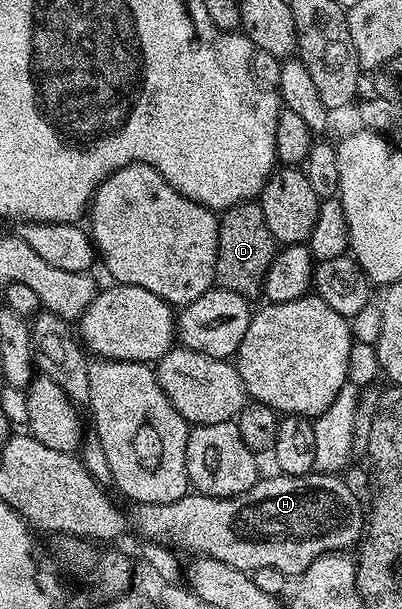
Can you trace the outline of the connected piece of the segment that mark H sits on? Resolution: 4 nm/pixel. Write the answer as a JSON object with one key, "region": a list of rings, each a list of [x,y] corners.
{"region":[[[317,471],[306,473],[303,477],[273,476],[263,476],[255,485],[248,487],[248,491],[235,497],[209,497],[190,491],[172,503],[135,504],[134,529],[146,541],[157,541],[160,545],[179,550],[191,549],[191,554],[220,559],[220,563],[228,563],[228,567],[247,571],[276,567],[276,571],[287,575],[300,575],[325,553],[350,551],[361,542],[364,536],[364,505],[341,481],[341,476]]]}

